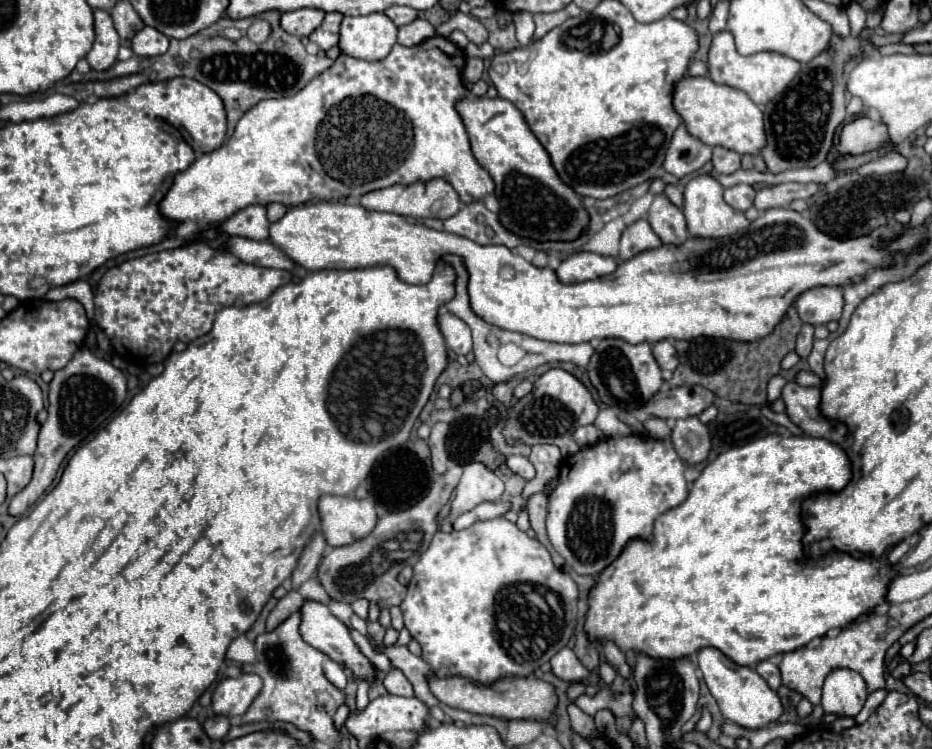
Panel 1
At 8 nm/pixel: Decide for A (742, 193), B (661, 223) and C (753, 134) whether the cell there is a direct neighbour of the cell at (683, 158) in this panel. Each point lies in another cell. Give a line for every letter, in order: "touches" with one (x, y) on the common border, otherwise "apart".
A: apart
B: apart
C: touches (696, 136)

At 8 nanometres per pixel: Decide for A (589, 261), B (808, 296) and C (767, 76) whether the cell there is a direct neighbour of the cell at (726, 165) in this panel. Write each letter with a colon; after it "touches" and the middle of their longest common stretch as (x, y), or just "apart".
A: apart
B: apart
C: apart

